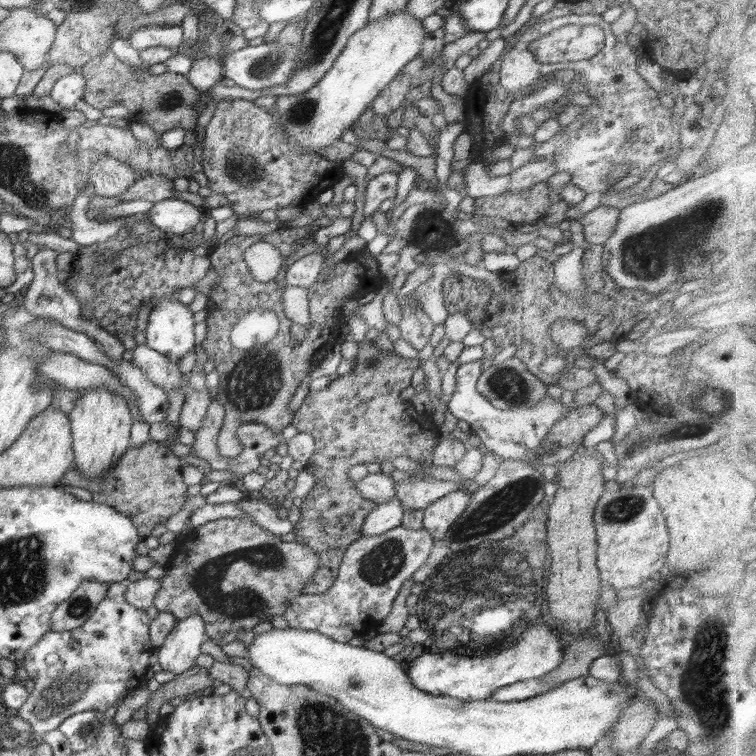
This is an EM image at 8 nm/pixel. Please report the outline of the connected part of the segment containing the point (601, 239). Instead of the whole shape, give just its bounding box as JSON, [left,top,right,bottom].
[580,205,620,246]

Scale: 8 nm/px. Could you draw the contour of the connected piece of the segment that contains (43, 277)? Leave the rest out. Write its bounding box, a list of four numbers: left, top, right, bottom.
[22,245,128,360]

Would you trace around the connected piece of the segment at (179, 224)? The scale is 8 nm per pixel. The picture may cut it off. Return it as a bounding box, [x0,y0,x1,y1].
[148,198,206,236]

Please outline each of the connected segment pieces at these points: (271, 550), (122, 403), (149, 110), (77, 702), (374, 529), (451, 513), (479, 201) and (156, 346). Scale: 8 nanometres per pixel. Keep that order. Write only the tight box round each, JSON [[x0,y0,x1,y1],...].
[[153,518,320,641],[69,386,132,478],[80,50,200,134],[15,581,156,737],[361,497,404,535],[423,488,470,539],[474,182,562,224],[146,299,194,364]]

